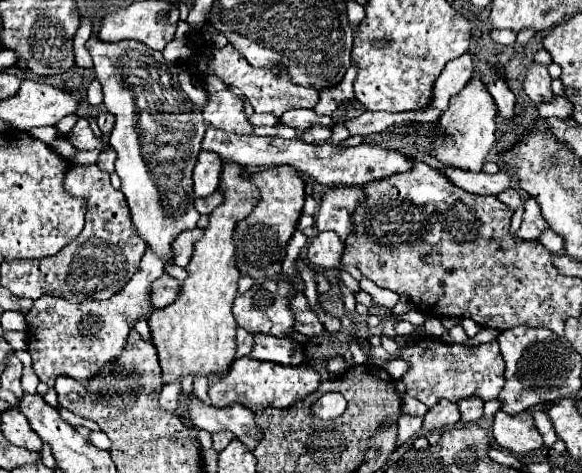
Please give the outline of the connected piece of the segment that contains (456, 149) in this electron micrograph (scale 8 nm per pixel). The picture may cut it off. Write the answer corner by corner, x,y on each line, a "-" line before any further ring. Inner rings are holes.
471,78
469,84
449,100
449,108
441,114
437,130
429,136
429,154
435,156
443,166
461,168
479,174
485,158
495,144
495,106
491,94
485,90
479,78

